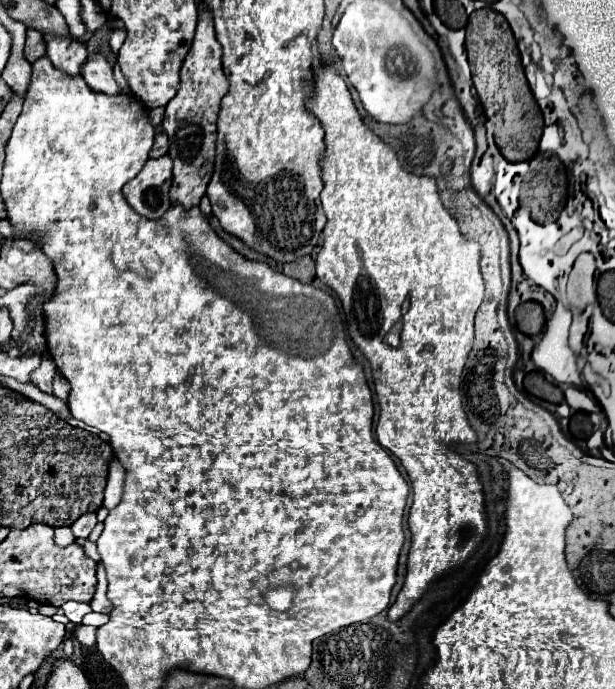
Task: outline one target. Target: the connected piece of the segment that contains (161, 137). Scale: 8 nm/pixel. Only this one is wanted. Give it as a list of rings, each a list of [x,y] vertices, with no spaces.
[[[161,132],[161,134],[155,136],[155,144],[149,152],[149,158],[161,158],[161,156],[167,154],[167,150],[169,150],[169,138],[167,138],[165,132]]]

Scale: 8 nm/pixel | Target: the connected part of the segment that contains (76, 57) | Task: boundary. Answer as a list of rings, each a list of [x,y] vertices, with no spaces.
[[[45,34],[45,54],[49,60],[59,68],[65,70],[69,76],[79,76],[81,66],[87,60],[87,48],[83,42],[73,40],[71,36],[55,36],[55,34]]]

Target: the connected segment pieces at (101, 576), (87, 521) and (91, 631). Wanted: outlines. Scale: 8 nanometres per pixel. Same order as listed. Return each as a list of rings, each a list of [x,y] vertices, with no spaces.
[[[101,562],[97,564],[96,576],[98,581],[95,594],[90,603],[91,609],[94,612],[109,614],[112,610],[112,604],[106,596],[108,582],[105,568]]]
[[[85,514],[85,516],[81,516],[81,518],[71,526],[73,536],[75,536],[75,538],[87,538],[87,536],[91,534],[91,530],[95,528],[95,524],[97,524],[97,516],[95,516],[95,514]]]
[[[77,624],[77,626],[75,626],[75,636],[77,636],[77,640],[79,640],[85,648],[93,648],[93,646],[95,646],[95,628],[93,628],[93,626]]]

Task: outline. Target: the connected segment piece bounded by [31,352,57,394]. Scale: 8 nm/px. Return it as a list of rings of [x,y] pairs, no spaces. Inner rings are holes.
[[[43,354],[43,362],[41,366],[31,374],[31,384],[35,384],[41,392],[53,394],[53,378],[57,374],[57,368],[53,366],[53,358],[49,358],[49,354]]]

